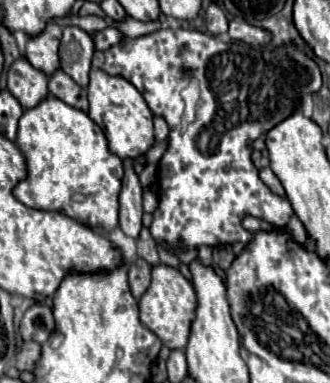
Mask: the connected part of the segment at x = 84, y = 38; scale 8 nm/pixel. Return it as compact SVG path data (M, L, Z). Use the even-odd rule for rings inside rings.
M77 26L63 28L63 38L59 46L61 70L69 74L79 86L89 84L93 52L95 52L95 44L91 42L91 36L87 32L83 32Z

